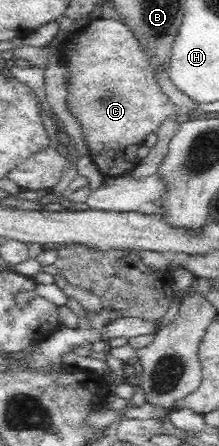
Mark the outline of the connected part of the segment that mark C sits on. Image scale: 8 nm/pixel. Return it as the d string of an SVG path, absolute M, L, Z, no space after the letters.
M91 19L80 34L71 35L63 45L65 59L69 62L66 77L68 103L72 111L79 116L84 133L89 139L89 156L96 168L103 174L119 176L130 172L137 161L136 151L144 145L146 136L156 132L157 124L165 120L165 116L173 114L175 106L162 93L151 76L146 55L138 48L128 29L115 20Z

